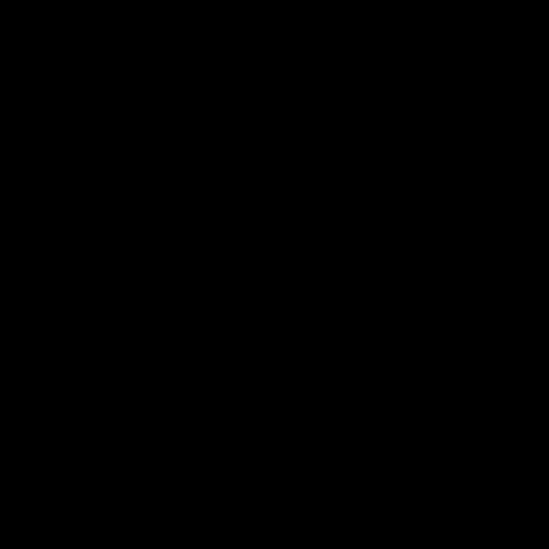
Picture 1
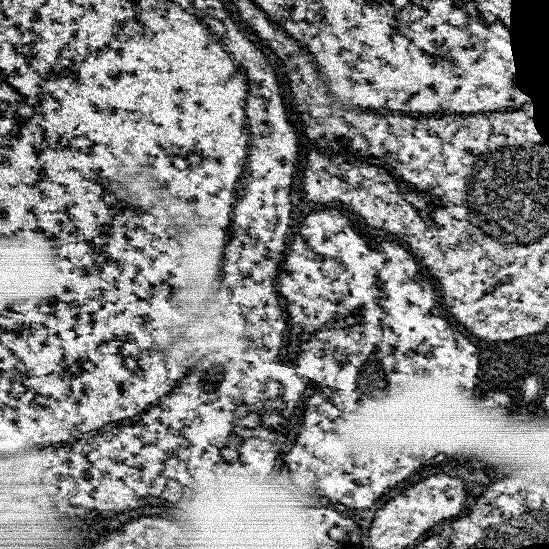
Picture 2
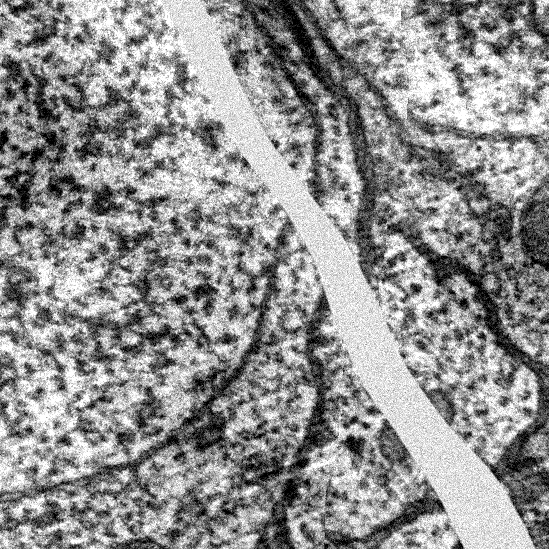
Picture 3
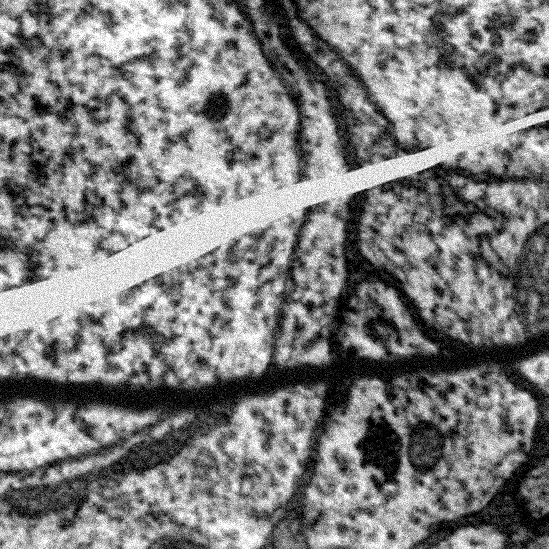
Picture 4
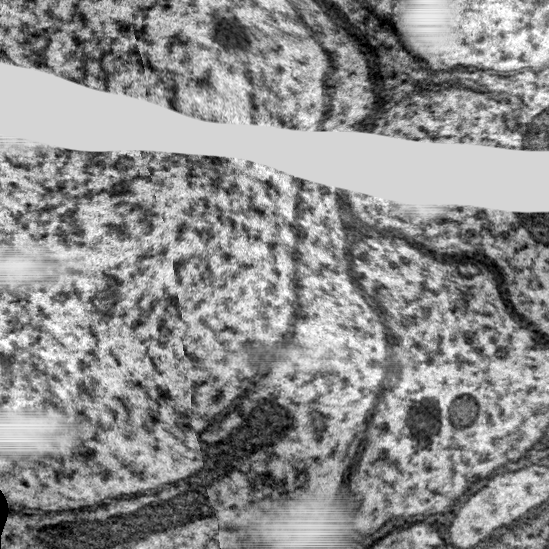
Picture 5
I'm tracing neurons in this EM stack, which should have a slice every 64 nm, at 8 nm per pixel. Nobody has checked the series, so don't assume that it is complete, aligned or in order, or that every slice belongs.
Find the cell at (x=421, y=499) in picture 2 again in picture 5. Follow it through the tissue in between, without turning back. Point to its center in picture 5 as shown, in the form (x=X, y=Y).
(x=508, y=495)

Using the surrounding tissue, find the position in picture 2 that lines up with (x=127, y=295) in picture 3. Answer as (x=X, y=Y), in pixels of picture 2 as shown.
(x=90, y=239)

